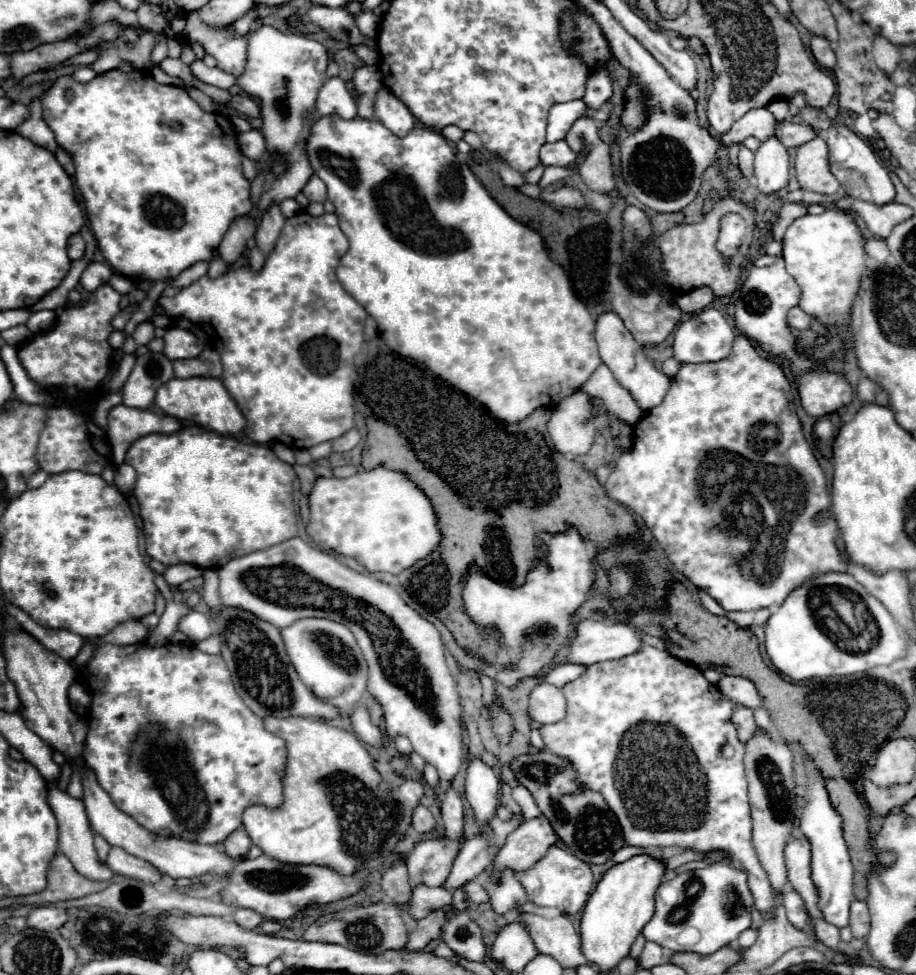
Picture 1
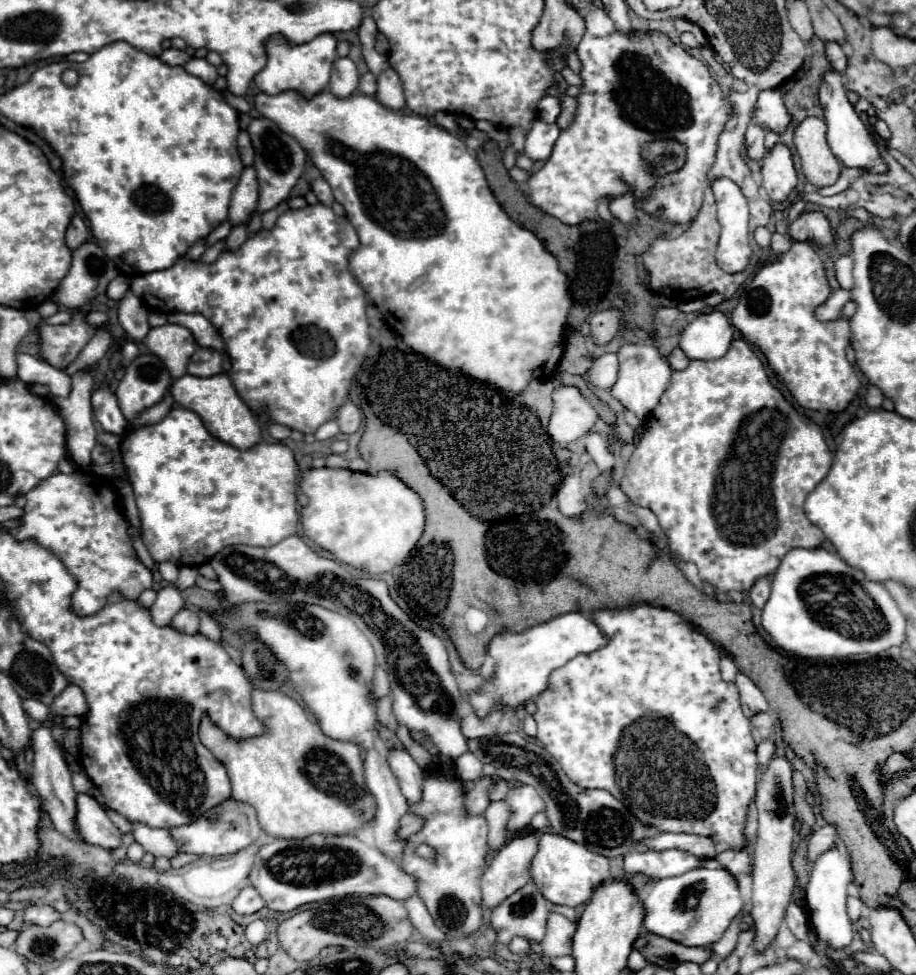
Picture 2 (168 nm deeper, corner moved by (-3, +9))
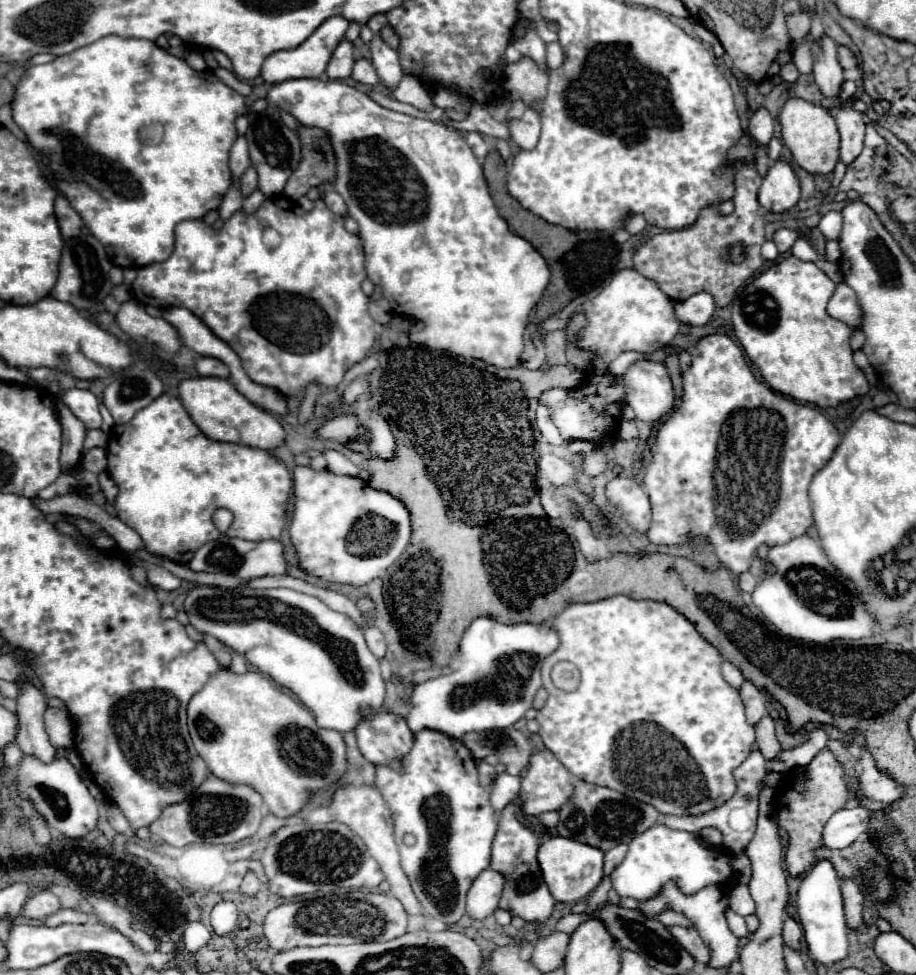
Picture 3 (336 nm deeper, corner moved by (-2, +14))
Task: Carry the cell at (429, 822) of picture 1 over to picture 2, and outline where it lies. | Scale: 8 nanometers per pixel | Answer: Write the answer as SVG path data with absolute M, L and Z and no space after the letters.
M403 747L389 749L387 763L397 777L405 799L409 803L417 803L421 799L421 789L423 789L423 769Z

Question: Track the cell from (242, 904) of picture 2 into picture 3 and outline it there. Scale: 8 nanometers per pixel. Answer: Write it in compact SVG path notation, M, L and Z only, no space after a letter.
M248 874L246 880L244 880L242 886L240 886L240 894L242 894L242 896L256 896L256 894L260 892L260 888L262 888L260 880L258 880L254 874Z

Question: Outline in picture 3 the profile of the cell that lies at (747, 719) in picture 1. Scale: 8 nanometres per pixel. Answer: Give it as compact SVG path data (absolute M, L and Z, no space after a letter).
M764 716L756 724L756 744L766 760L776 760L776 756L782 752L776 740L776 732L774 732L774 720L770 716Z

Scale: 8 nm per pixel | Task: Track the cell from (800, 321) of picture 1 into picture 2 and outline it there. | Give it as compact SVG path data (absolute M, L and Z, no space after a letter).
M845 289L833 291L833 295L821 307L817 307L817 311L815 311L817 319L819 321L835 321L835 319L839 319L843 315L843 307L845 307L847 301L849 301L849 291L845 291Z

